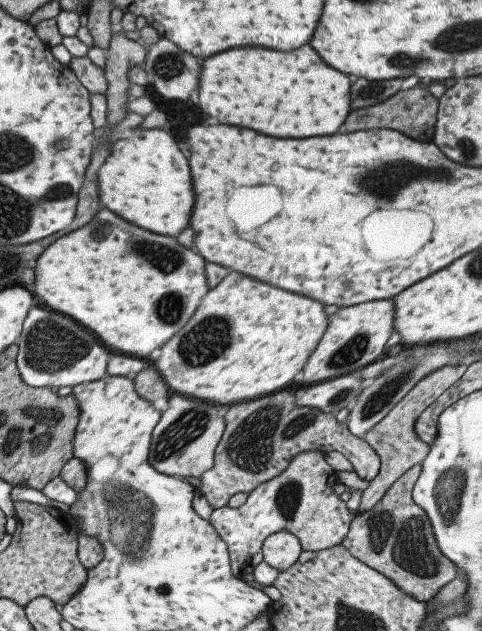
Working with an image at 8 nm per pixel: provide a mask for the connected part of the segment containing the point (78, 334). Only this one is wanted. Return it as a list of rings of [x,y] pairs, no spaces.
[[[33,307],[25,318],[21,335],[16,339],[18,356],[17,369],[22,380],[31,387],[73,387],[97,381],[107,375],[111,354],[99,345],[99,341],[83,331],[73,319],[55,311]]]

